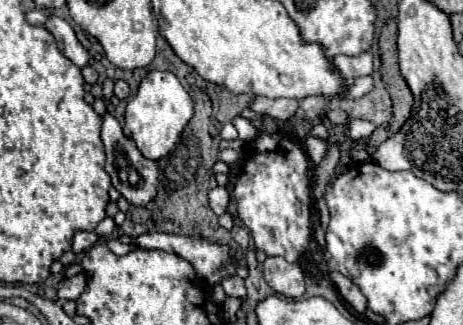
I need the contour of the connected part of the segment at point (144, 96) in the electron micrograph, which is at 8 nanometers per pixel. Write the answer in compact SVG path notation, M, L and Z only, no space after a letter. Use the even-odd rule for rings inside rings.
M150 70L146 78L140 82L136 96L126 106L124 132L136 142L138 150L146 158L158 160L176 146L176 142L182 136L182 130L186 128L192 116L194 116L194 102L190 94L184 90L184 86L178 82L178 78L172 72Z

